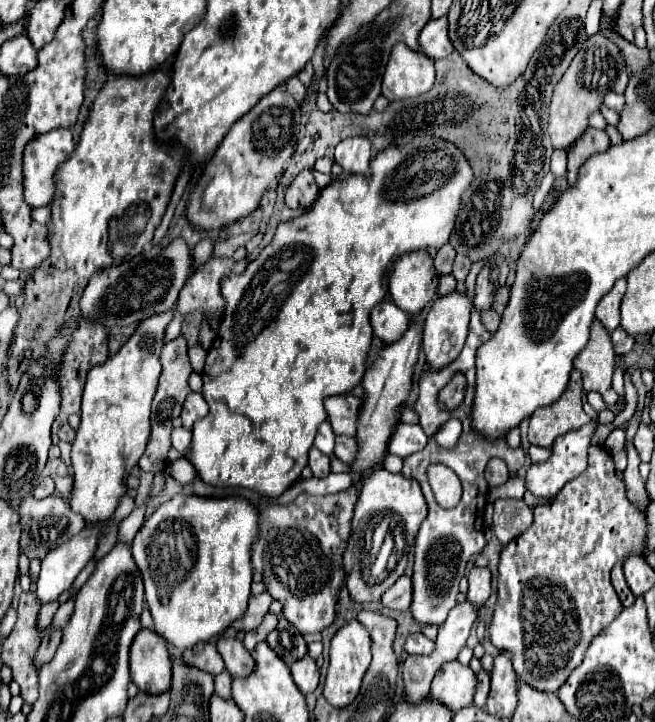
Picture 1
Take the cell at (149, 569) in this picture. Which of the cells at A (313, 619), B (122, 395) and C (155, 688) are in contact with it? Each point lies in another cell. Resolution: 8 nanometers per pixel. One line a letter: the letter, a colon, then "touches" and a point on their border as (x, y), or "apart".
A: touches (256, 540)
B: apart
C: touches (162, 637)

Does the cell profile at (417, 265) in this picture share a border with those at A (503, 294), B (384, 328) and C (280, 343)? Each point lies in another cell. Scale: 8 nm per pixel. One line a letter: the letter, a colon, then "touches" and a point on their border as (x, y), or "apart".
A: apart
B: touches (400, 308)
C: touches (393, 265)

